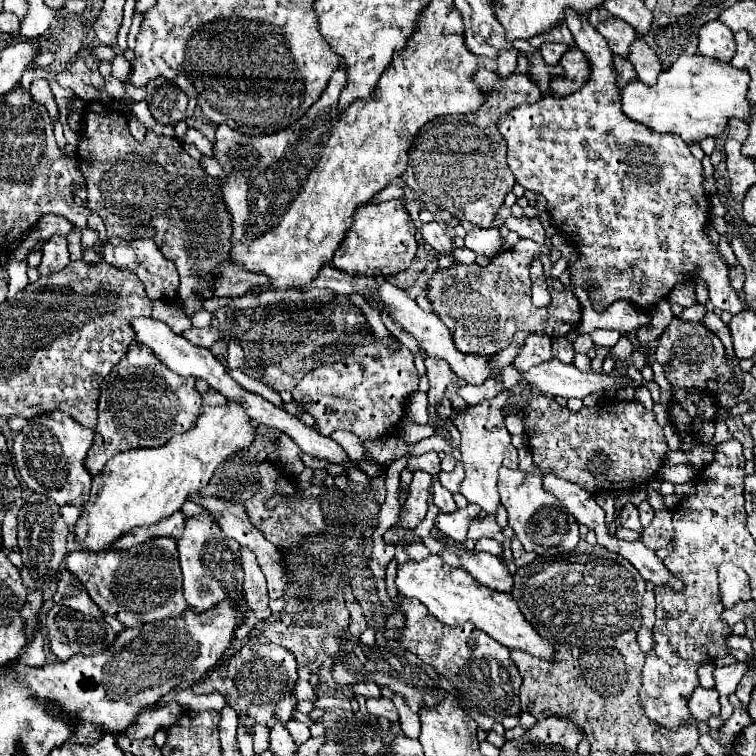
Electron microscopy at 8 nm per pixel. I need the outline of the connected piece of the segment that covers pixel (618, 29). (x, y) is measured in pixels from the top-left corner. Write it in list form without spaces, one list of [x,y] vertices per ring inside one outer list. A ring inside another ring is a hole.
[[[610,17],[606,21],[600,21],[596,25],[596,29],[606,39],[606,43],[614,55],[628,59],[628,49],[630,49],[630,43],[636,39],[636,31],[626,21]]]

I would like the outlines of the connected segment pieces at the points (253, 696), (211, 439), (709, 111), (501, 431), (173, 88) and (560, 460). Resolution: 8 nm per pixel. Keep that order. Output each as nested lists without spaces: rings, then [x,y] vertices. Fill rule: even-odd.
[[[238,639],[238,643],[224,653],[218,663],[194,685],[196,693],[222,693],[228,697],[230,707],[238,711],[248,729],[256,723],[274,727],[276,721],[286,723],[292,719],[296,699],[292,695],[296,683],[294,655],[276,643],[262,643],[260,639]]]
[[[238,403],[228,407],[204,407],[198,425],[174,441],[150,449],[138,447],[112,457],[102,473],[92,481],[90,501],[74,527],[74,537],[86,551],[98,553],[110,549],[114,541],[134,527],[154,525],[180,511],[188,495],[200,493],[208,485],[220,461],[238,449],[246,449],[254,439],[250,417]]]
[[[684,55],[674,65],[658,75],[656,85],[646,85],[642,81],[632,81],[620,93],[622,111],[646,125],[656,133],[676,133],[686,139],[686,143],[700,141],[704,153],[714,153],[718,135],[724,133],[726,121],[738,117],[748,121],[752,117],[752,105],[748,101],[748,81],[750,75],[746,69],[736,69],[730,63],[716,61],[712,57]],[[706,137],[706,139],[704,139]]]
[[[508,391],[498,393],[492,401],[482,401],[474,407],[468,407],[464,413],[454,415],[454,425],[462,435],[462,463],[466,469],[466,477],[460,485],[460,493],[470,501],[480,505],[486,513],[496,513],[496,507],[500,503],[498,491],[496,491],[496,481],[498,481],[498,469],[508,467],[516,469],[518,467],[518,457],[516,449],[510,441],[510,433],[504,427],[504,417],[502,417],[502,407],[508,401]]]
[[[158,77],[148,83],[146,103],[150,105],[150,111],[158,123],[174,125],[176,121],[186,117],[184,111],[188,105],[188,97],[172,81]]]
[[[538,395],[534,397],[526,407],[526,437],[528,437],[528,449],[532,453],[534,463],[544,473],[554,473],[570,483],[582,485],[588,493],[606,491],[612,485],[640,485],[648,481],[662,465],[662,457],[668,451],[668,443],[664,437],[664,429],[656,423],[654,413],[648,413],[642,403],[630,401],[630,403],[612,403],[602,401],[594,407],[582,407],[580,411],[570,411],[568,407],[560,405],[554,397]]]

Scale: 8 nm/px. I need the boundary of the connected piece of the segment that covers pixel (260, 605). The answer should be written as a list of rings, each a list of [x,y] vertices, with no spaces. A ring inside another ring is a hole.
[[[242,549],[242,567],[244,567],[244,597],[250,607],[250,611],[256,617],[268,619],[268,593],[266,593],[266,579],[260,571],[260,565],[254,557],[254,553],[248,553],[248,549]]]

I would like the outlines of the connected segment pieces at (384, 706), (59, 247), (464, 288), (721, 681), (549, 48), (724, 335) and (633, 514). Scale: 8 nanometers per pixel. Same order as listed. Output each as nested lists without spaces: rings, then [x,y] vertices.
[[[384,697],[382,699],[366,699],[366,709],[368,709],[368,713],[372,713],[376,717],[388,717],[392,727],[394,727],[394,731],[396,731],[396,735],[402,733],[400,727],[398,727],[396,707],[394,707],[394,703],[390,699],[384,699]]]
[[[54,235],[44,243],[42,247],[42,263],[40,263],[40,275],[50,275],[62,271],[70,263],[70,253],[68,253],[68,239],[64,235]]]
[[[520,239],[514,249],[506,249],[484,267],[480,267],[478,263],[458,263],[448,269],[434,271],[426,287],[426,297],[440,321],[452,331],[458,351],[494,355],[512,343],[518,329],[548,337],[562,337],[576,329],[582,311],[574,293],[554,291],[552,303],[548,307],[536,309],[532,305],[532,283],[528,269],[534,257],[538,257],[542,263],[548,263],[550,277],[550,249],[536,245],[530,239]]]
[[[734,663],[728,667],[716,667],[714,669],[714,681],[716,681],[716,691],[720,695],[732,695],[736,693],[736,687],[746,673],[746,663]]]
[[[542,43],[542,47],[538,49],[542,59],[546,61],[546,65],[556,65],[560,61],[560,57],[568,51],[566,45],[560,45],[560,43]]]
[[[708,311],[706,317],[702,319],[702,323],[704,323],[714,335],[720,337],[720,341],[722,341],[724,347],[726,347],[726,355],[728,355],[728,359],[736,359],[736,355],[734,355],[734,347],[732,347],[730,329],[728,329],[728,325],[720,319],[720,315],[716,315],[714,311]]]
[[[626,503],[622,513],[620,513],[620,523],[622,527],[628,527],[628,529],[634,529],[638,533],[642,533],[642,525],[640,525],[640,517],[638,517],[638,509],[634,503]]]

